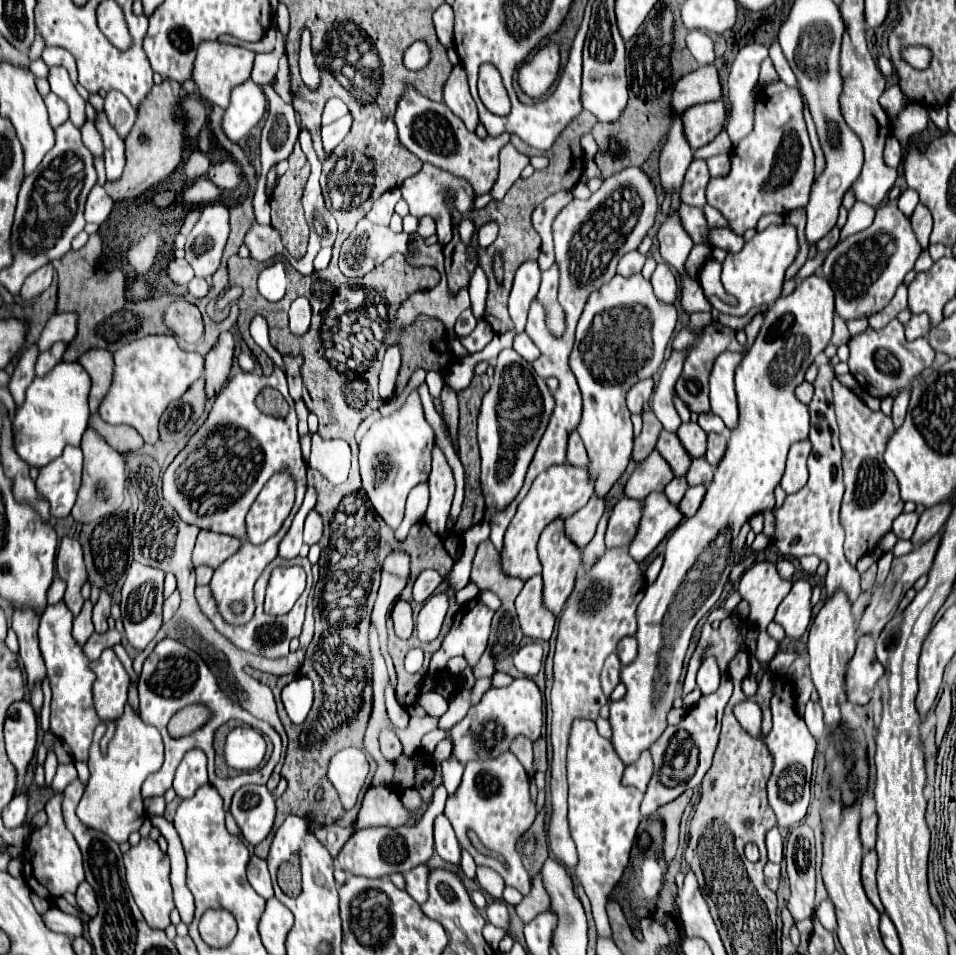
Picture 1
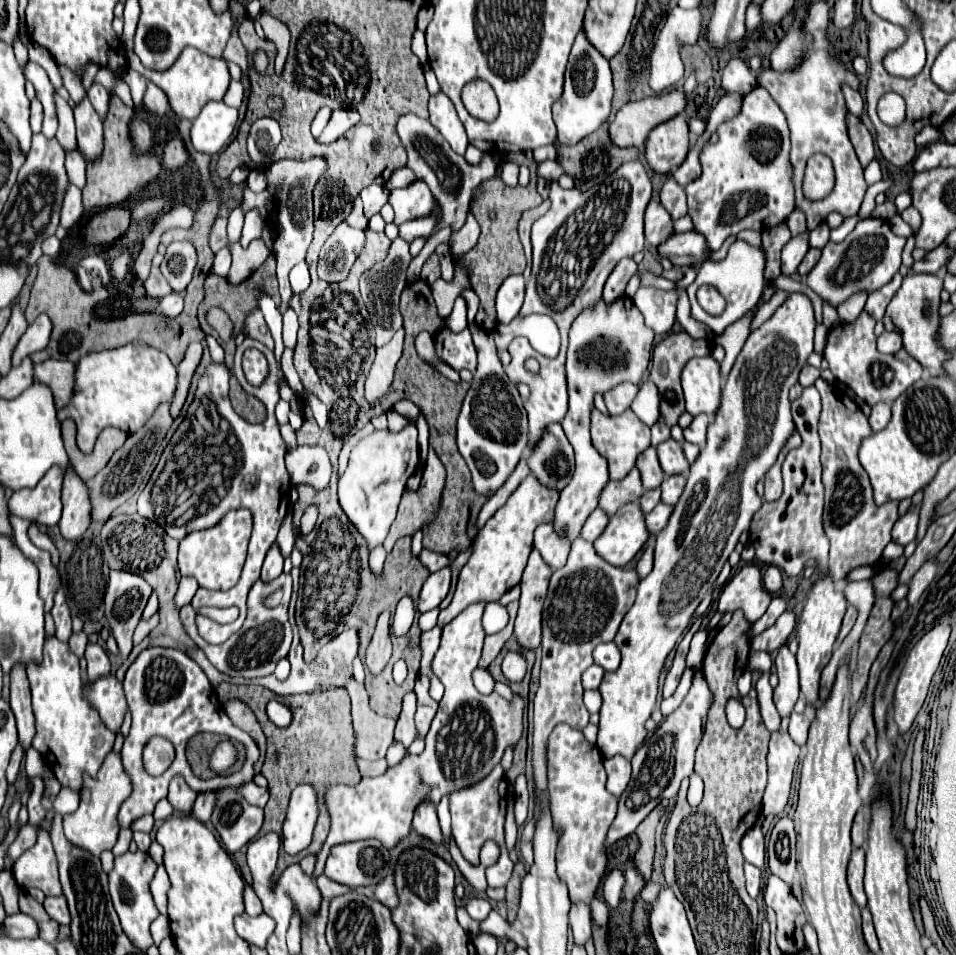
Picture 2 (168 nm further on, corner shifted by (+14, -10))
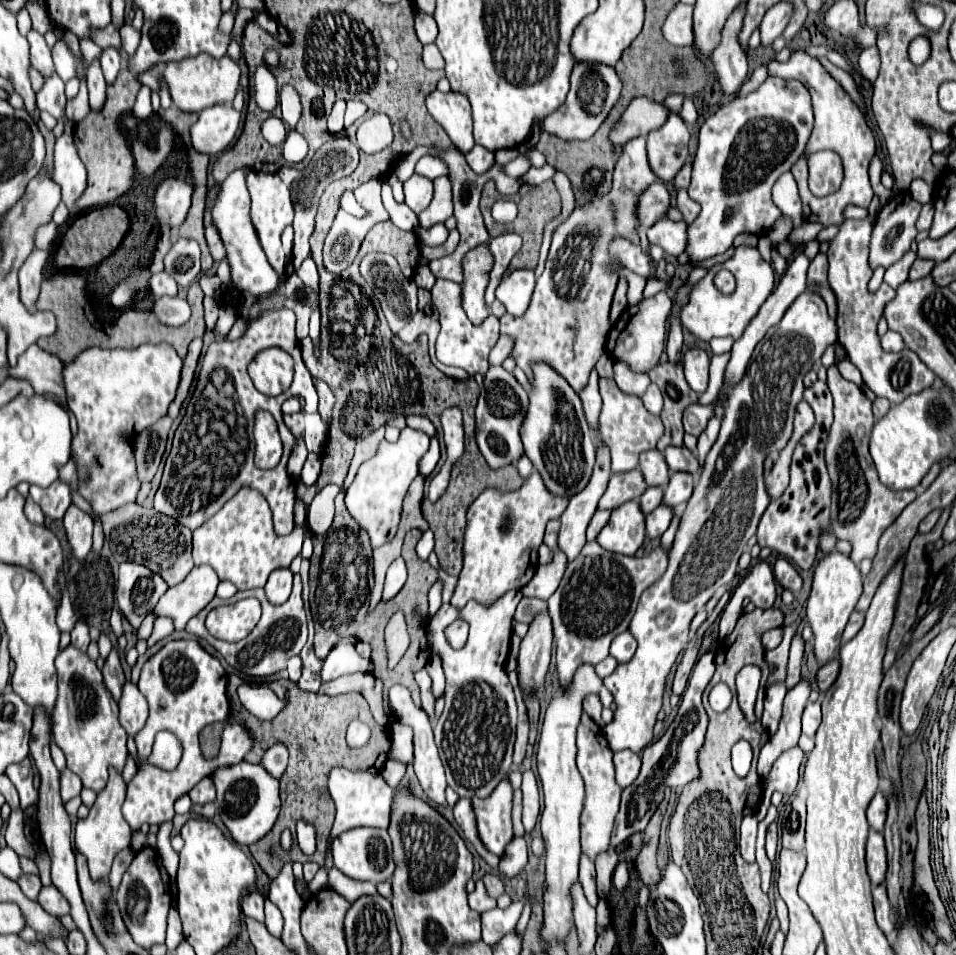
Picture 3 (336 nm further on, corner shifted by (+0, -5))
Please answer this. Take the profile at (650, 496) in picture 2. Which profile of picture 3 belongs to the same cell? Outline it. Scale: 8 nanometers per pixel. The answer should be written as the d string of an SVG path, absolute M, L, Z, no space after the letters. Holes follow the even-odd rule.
M646 487L646 491L640 495L642 513L650 513L660 503L662 503L662 489L660 487Z

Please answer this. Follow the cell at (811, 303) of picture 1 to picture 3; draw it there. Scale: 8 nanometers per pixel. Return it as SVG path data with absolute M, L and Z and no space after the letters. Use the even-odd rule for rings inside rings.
M804 291L798 297L798 301L794 301L794 305L790 305L790 309L784 313L782 321L774 329L770 329L764 341L754 349L754 355L750 359L750 365L742 383L730 391L718 441L710 449L700 481L682 513L680 527L678 527L674 545L670 549L668 569L658 583L654 583L650 589L642 593L638 609L630 621L628 631L634 633L634 639L638 641L638 649L628 663L618 665L616 671L604 679L604 685L610 689L610 693L614 695L614 703L616 703L614 719L612 723L604 727L604 737L612 751L630 749L634 753L640 753L646 745L652 743L652 729L656 723L656 715L662 709L666 675L670 673L676 657L688 643L690 621L696 615L696 611L706 605L706 601L714 595L718 587L730 583L736 577L738 559L748 539L756 533L758 521L770 503L770 497L764 489L762 461L766 455L770 455L772 451L784 449L784 445L788 443L792 435L794 411L804 393L802 379L812 369L814 361L820 359L826 347L832 345L834 341L836 341L836 323L830 323L824 299L812 291Z

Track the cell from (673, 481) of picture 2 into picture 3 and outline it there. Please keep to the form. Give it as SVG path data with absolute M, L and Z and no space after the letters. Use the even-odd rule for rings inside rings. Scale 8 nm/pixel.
M672 473L670 475L670 483L664 489L664 499L662 503L676 509L678 505L684 505L690 495L692 495L692 475L690 473Z

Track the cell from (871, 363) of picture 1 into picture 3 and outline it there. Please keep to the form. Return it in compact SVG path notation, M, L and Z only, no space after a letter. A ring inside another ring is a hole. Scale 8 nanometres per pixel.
M848 219L842 223L838 235L830 241L828 249L828 283L838 301L838 343L846 349L850 361L860 369L864 383L878 395L886 397L892 405L902 403L906 397L916 395L932 385L934 373L922 365L920 357L910 353L910 349L902 349L900 353L886 353L880 347L880 337L876 333L876 325L882 317L882 305L894 297L894 289L886 283L880 285L878 291L868 291L868 281L872 277L872 269L868 265L870 253L870 235L872 235L874 219Z

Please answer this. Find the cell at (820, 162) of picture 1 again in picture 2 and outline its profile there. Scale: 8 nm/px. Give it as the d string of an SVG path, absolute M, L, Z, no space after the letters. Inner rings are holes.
M794 210L794 212L788 216L786 224L788 224L788 228L790 228L790 232L792 232L794 236L800 234L800 232L804 232L804 230L806 230L806 218L804 218L802 210Z

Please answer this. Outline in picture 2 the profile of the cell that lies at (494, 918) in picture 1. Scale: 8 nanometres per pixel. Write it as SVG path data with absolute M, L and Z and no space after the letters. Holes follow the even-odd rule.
M472 898L472 900L468 900L466 910L468 910L468 914L470 914L474 920L482 922L482 920L490 914L492 908L490 908L490 902L488 902L488 900L484 900L484 898Z

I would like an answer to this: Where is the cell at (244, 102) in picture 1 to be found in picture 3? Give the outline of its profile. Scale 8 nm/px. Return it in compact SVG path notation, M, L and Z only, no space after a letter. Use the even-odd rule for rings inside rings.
M214 105L198 113L198 121L190 127L190 141L198 153L222 153L234 139L240 125L240 113L230 105Z

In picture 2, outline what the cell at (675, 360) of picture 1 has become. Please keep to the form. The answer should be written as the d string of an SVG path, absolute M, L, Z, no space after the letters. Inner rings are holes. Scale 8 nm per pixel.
M650 380L642 382L642 386L632 402L632 410L638 414L638 418L646 426L654 426L656 420L660 420L660 396L658 396L654 382L650 382Z

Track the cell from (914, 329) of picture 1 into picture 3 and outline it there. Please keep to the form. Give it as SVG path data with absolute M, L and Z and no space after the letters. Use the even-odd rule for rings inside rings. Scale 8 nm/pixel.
M888 331L884 337L880 337L880 345L884 351L894 351L894 353L904 349L902 337L898 337L898 333L892 333L892 331Z

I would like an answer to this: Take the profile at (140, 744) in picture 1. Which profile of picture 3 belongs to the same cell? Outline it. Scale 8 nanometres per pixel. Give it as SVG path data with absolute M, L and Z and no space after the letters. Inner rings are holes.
M110 769L110 779L108 779L106 789L98 795L98 799L96 799L94 807L90 809L88 817L86 819L80 819L76 823L76 829L74 829L74 849L86 857L88 869L90 869L90 877L94 881L106 879L108 873L110 873L110 867L112 867L114 857L122 849L128 849L130 847L132 829L124 821L122 811L120 811L124 799L126 799L126 783L124 783L124 779L122 779L120 773L116 773L114 769Z

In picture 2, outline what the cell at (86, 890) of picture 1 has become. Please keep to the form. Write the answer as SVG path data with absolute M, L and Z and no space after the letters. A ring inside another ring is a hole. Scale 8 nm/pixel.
M56 896L56 898L46 898L44 900L44 908L46 912L58 922L58 924L70 924L72 918L70 918L70 910L68 910L68 902L64 896Z

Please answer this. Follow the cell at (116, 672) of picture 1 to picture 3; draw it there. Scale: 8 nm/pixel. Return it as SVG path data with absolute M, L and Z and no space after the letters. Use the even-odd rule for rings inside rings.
M126 683L120 701L120 725L126 729L130 737L136 737L136 733L144 727L146 719L148 719L148 703L144 695L138 691L136 685Z

